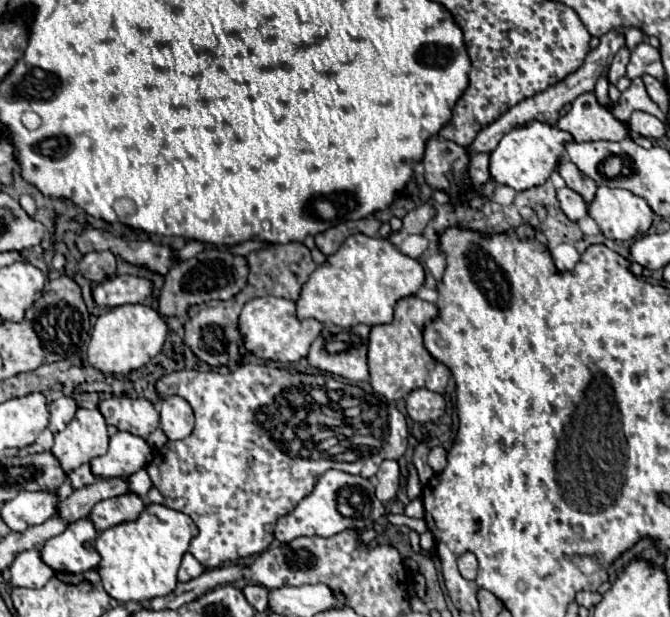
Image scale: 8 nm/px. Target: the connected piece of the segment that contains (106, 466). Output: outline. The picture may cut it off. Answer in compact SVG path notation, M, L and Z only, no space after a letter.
M117 431L109 439L109 451L97 459L91 459L91 471L97 477L121 477L133 475L153 460L153 451L145 439Z

